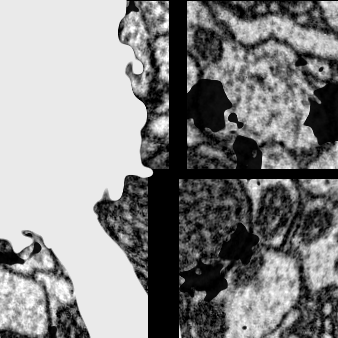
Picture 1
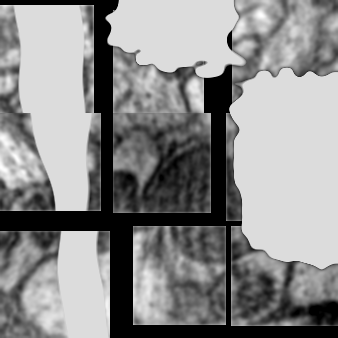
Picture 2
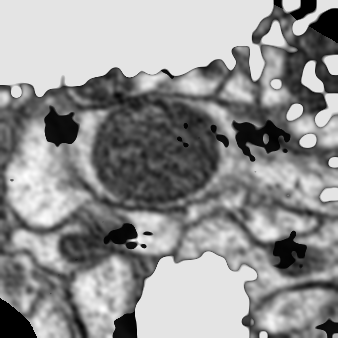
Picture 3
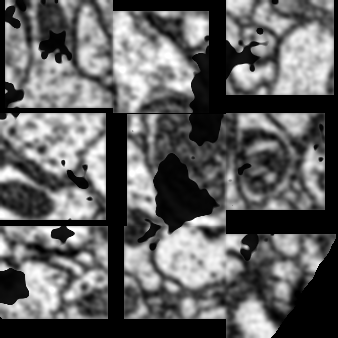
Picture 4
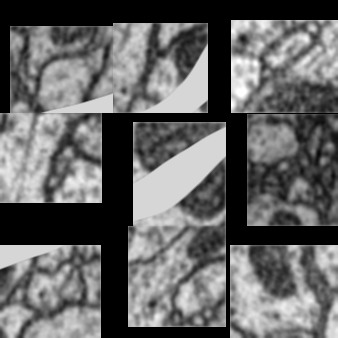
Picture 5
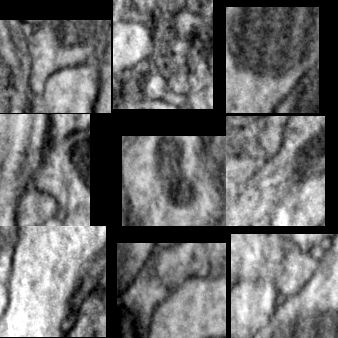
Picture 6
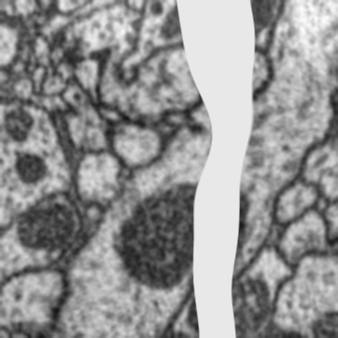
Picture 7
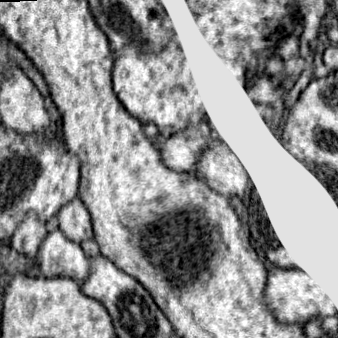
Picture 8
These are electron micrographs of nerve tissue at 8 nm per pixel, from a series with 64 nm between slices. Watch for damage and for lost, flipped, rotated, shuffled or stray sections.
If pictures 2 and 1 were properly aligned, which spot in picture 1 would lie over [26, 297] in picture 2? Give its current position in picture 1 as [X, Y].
[295, 295]

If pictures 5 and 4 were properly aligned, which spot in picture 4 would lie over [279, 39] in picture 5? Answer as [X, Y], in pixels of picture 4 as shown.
[110, 100]

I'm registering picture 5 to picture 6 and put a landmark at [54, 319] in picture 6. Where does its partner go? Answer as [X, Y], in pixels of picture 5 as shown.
[40, 175]

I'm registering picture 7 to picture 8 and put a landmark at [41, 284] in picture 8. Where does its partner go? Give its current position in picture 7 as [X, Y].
[330, 259]

